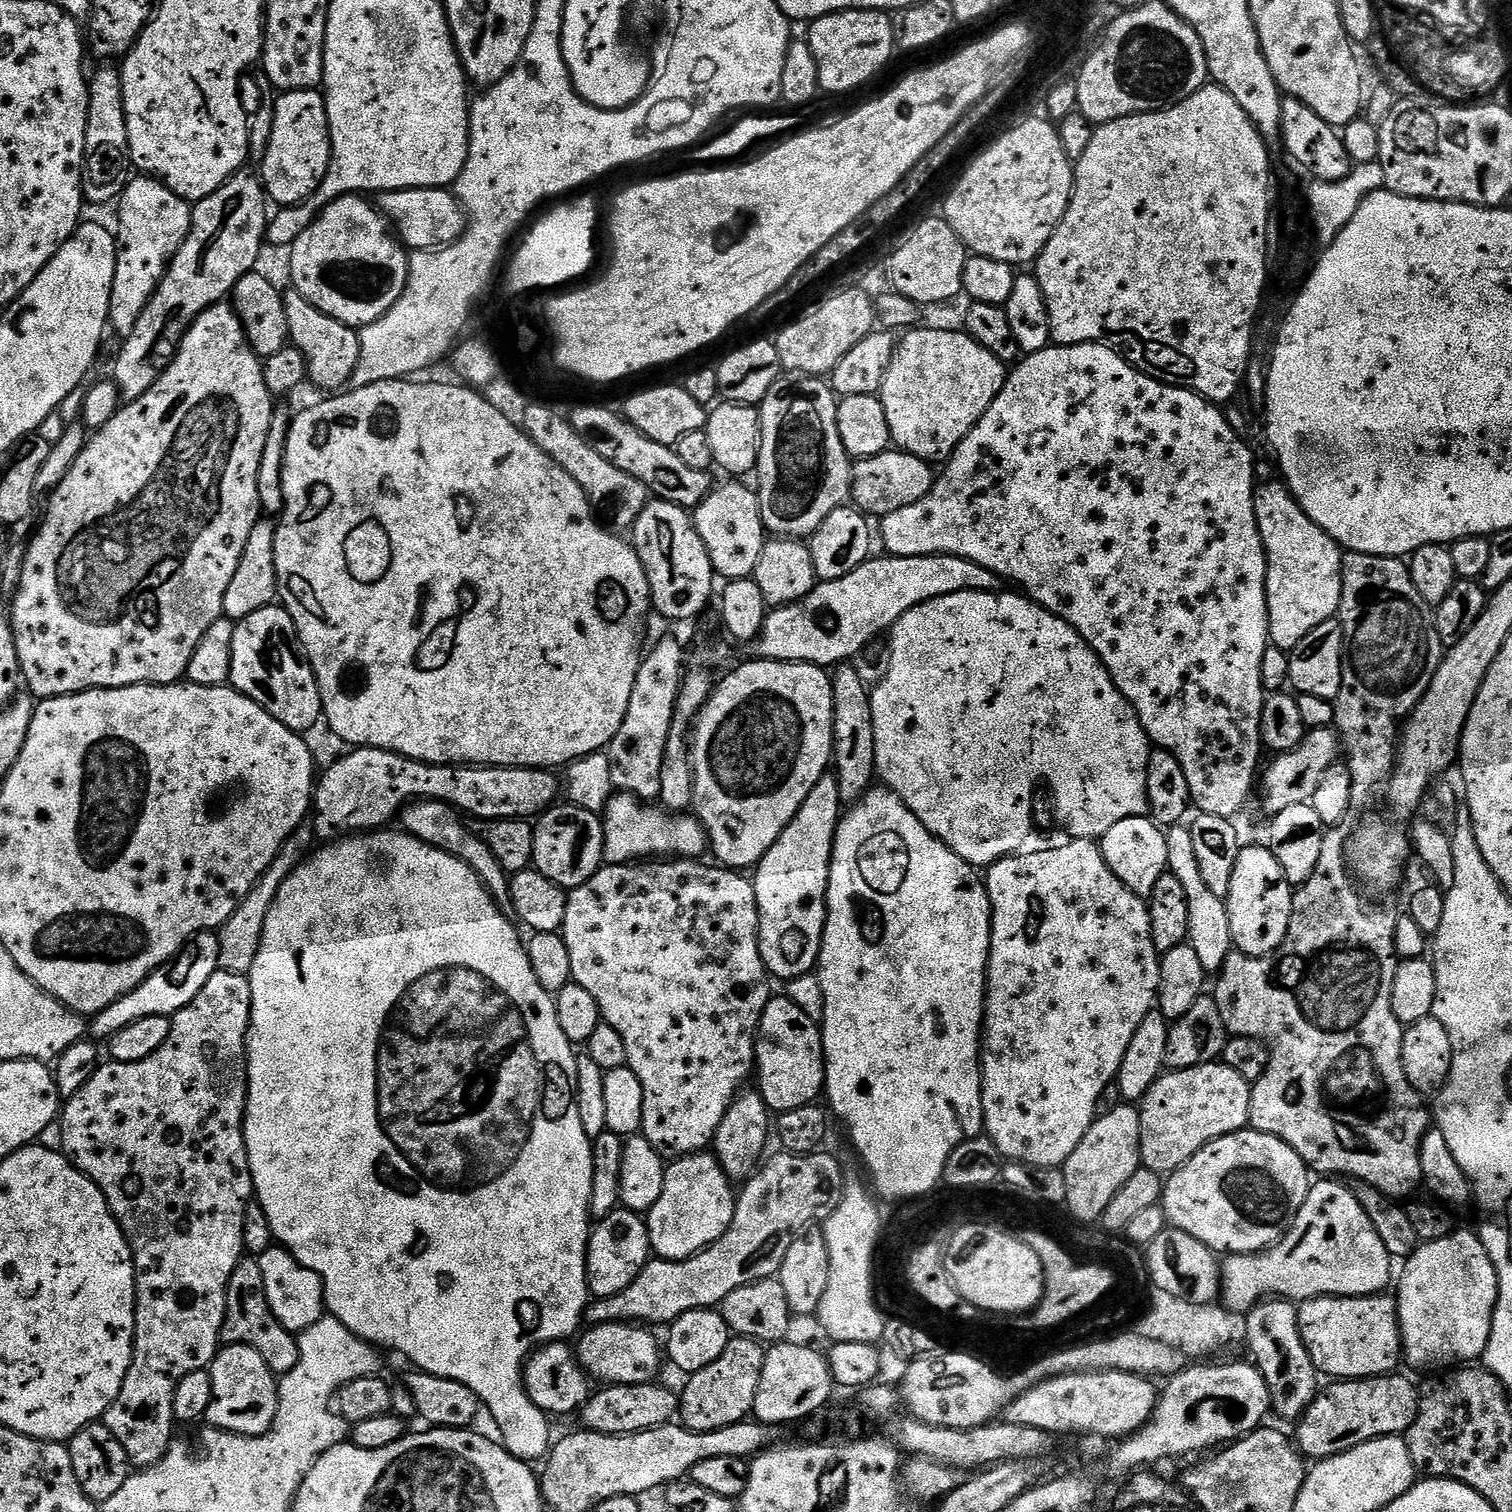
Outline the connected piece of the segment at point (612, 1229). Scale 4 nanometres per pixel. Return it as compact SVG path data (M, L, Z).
M617 1207L591 1229L588 1238L588 1290L593 1297L613 1296L638 1278L650 1259L648 1225L643 1215Z

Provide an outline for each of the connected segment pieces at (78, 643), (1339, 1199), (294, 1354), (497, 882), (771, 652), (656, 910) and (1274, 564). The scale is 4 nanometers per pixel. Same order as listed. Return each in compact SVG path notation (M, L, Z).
M221 302L215 304L212 308L207 308L193 322L184 339L180 341L180 351L172 359L172 365L161 374L158 382L154 382L154 386L150 386L150 390L146 390L146 394L142 394L142 398L127 401L123 406L117 408L110 418L110 422L106 422L106 426L95 429L87 437L82 454L78 454L78 462L74 462L74 466L70 466L66 478L62 478L60 485L47 499L48 513L45 514L44 521L41 522L40 529L36 532L36 537L26 546L24 561L22 562L22 578L16 595L12 597L11 602L12 629L14 630L14 642L18 650L20 675L27 691L37 701L58 698L59 696L72 696L76 692L88 692L92 688L129 688L135 684L179 684L185 679L190 666L190 658L194 654L198 642L202 642L202 634L206 634L206 630L210 630L210 626L214 626L214 622L218 622L224 616L226 590L230 587L230 581L234 579L234 570L238 570L238 562L246 550L250 530L254 530L254 526L262 518L258 492L258 470L262 466L262 450L266 450L266 434L270 434L270 422L274 411L274 405L272 404L274 404L274 398L268 393L268 387L264 381L264 366L261 357L257 356L256 351L248 345L248 335L244 333L244 327L235 307L231 303Z
M1320 1178L1320 1180L1311 1185L1306 1194L1306 1202L1302 1202L1302 1210L1298 1210L1298 1214L1292 1219L1292 1225L1288 1231L1284 1233L1283 1238L1270 1248L1265 1248L1262 1252L1245 1252L1243 1254L1232 1254L1227 1257L1228 1261L1220 1264L1220 1282L1222 1285L1222 1301L1223 1307L1231 1312L1248 1313L1255 1304L1261 1300L1269 1298L1279 1298L1281 1300L1291 1300L1293 1302L1303 1302L1313 1300L1314 1298L1322 1298L1323 1296L1378 1296L1385 1291L1384 1288L1388 1283L1390 1285L1394 1280L1394 1272L1392 1276L1392 1264L1394 1257L1386 1250L1386 1246L1382 1246L1382 1238L1378 1238L1378 1230L1374 1230L1374 1222L1370 1222L1370 1218L1366 1218L1366 1210L1362 1210L1362 1206L1358 1202L1356 1195L1351 1189L1336 1178Z
M240 1259L238 1266L234 1266L234 1274L230 1274L220 1342L224 1346L241 1344L258 1350L258 1354L262 1354L267 1362L268 1369L276 1373L277 1377L285 1376L287 1372L294 1370L294 1366L298 1366L298 1339L284 1329L278 1318L274 1318L270 1302L266 1302L266 1282L262 1282L259 1259Z
M417 800L409 803L398 817L399 823L404 823L401 824L403 831L407 832L409 836L417 836L422 842L458 858L458 862L466 862L466 866L470 866L470 870L474 870L474 874L478 874L486 891L496 901L497 908L511 909L512 893L509 873L504 871L498 858L494 858L494 853L486 846L486 842L479 840L475 831L469 825L467 828L460 819L462 819L461 813L450 805L442 803L441 800Z
M950 554L937 556L890 556L881 555L881 560L870 558L859 564L850 574L837 580L826 580L817 583L812 593L805 600L787 604L784 608L769 611L754 647L759 655L766 660L787 660L798 664L818 664L821 666L839 666L851 661L879 632L887 633L893 624L902 618L914 606L922 602L930 602L934 598L942 598L946 594L959 592L995 592L1001 591L1001 577L995 576L990 570L970 562L966 558L958 558Z
M676 858L673 861L673 864L652 864L656 862L633 862L630 864L605 863L591 878L586 882L582 882L582 886L578 886L568 892L566 918L564 919L562 935L566 942L566 950L570 950L570 970L572 971L573 981L578 986L582 986L582 990L587 990L593 996L594 1002L598 1002L601 1021L616 1030L619 1037L622 1038L622 1046L626 1048L626 1067L638 1076L638 1082L642 1082L642 1094L644 1095L644 1101L642 1102L642 1135L648 1139L650 1146L660 1154L668 1158L679 1158L681 1156L691 1156L693 1152L703 1152L711 1145L712 1139L716 1136L718 1126L726 1114L726 1110L732 1105L732 1101L736 1099L741 1089L745 1087L744 1079L750 1074L753 1075L754 1061L756 1058L756 1037L760 1027L760 1019L770 999L770 993L768 993L770 973L764 967L764 959L760 957L760 915L758 914L758 906L756 905L755 883L749 877L747 880L744 877L747 875L741 874L739 871L723 866L711 868L708 864L700 864L704 862L696 858Z
M1283 483L1264 484L1254 492L1254 514L1268 569L1268 638L1273 648L1291 652L1314 626L1333 619L1342 598L1342 549L1302 510Z

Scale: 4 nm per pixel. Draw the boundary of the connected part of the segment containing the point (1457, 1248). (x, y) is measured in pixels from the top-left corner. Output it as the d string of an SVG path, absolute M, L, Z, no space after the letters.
M1455 1229L1446 1238L1425 1241L1419 1245L1403 1264L1402 1274L1400 1276L1399 1273L1396 1282L1396 1301L1405 1363L1412 1368L1452 1370L1479 1361L1489 1344L1493 1310L1500 1296L1496 1267L1490 1262L1479 1235L1475 1231Z

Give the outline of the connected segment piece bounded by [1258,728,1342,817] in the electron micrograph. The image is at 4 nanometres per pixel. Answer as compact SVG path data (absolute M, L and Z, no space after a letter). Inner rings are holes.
M1313 728L1305 735L1304 741L1289 752L1281 752L1268 769L1262 772L1262 779L1258 784L1258 796L1264 803L1269 817L1276 816L1278 810L1286 810L1286 806L1298 806L1307 804L1312 799L1314 790L1318 790L1318 782L1322 780L1322 774L1337 763L1342 756L1340 737L1332 728Z

